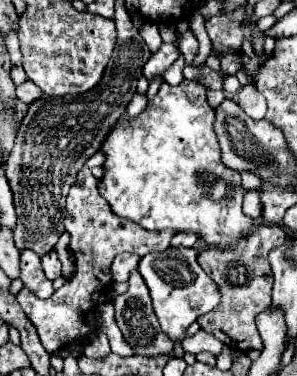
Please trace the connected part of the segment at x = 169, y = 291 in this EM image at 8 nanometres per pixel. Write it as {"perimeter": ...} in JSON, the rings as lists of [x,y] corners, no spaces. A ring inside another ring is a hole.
{"perimeter":[[[169,247],[161,253],[149,253],[139,263],[139,273],[145,279],[153,309],[157,313],[157,319],[161,323],[161,329],[173,339],[179,341],[187,327],[197,321],[197,317],[209,313],[219,303],[217,285],[205,275],[201,265],[197,263],[197,251],[191,247]]]}

